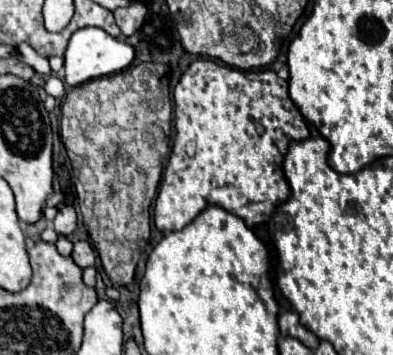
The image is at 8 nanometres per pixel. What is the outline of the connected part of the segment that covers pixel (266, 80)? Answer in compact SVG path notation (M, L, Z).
M198 59L190 63L176 85L174 103L176 139L154 207L156 227L160 231L178 231L208 205L224 207L244 219L248 227L266 223L270 213L274 213L280 203L290 199L290 185L282 169L288 145L310 137L308 123L288 95L288 83L270 69L240 71L226 65L216 65L210 59Z

